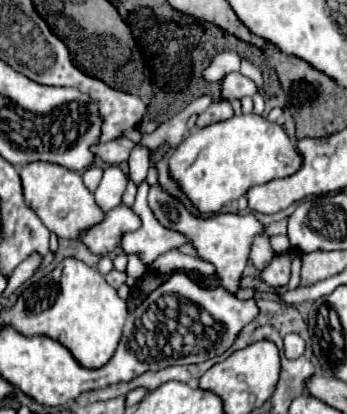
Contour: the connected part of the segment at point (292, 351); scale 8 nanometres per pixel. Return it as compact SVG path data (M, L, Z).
M289 333L283 341L285 341L285 355L287 355L289 359L297 359L297 357L303 355L303 351L305 351L305 341L303 341L297 333Z

